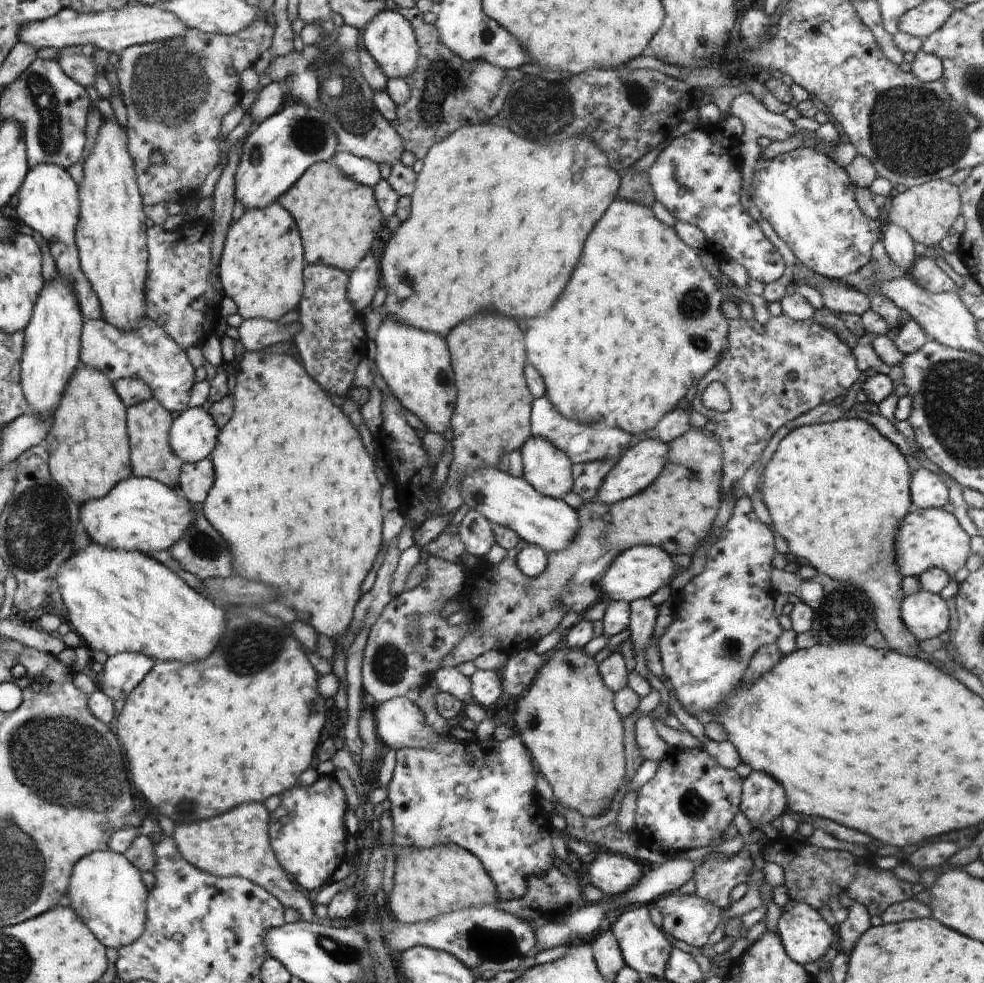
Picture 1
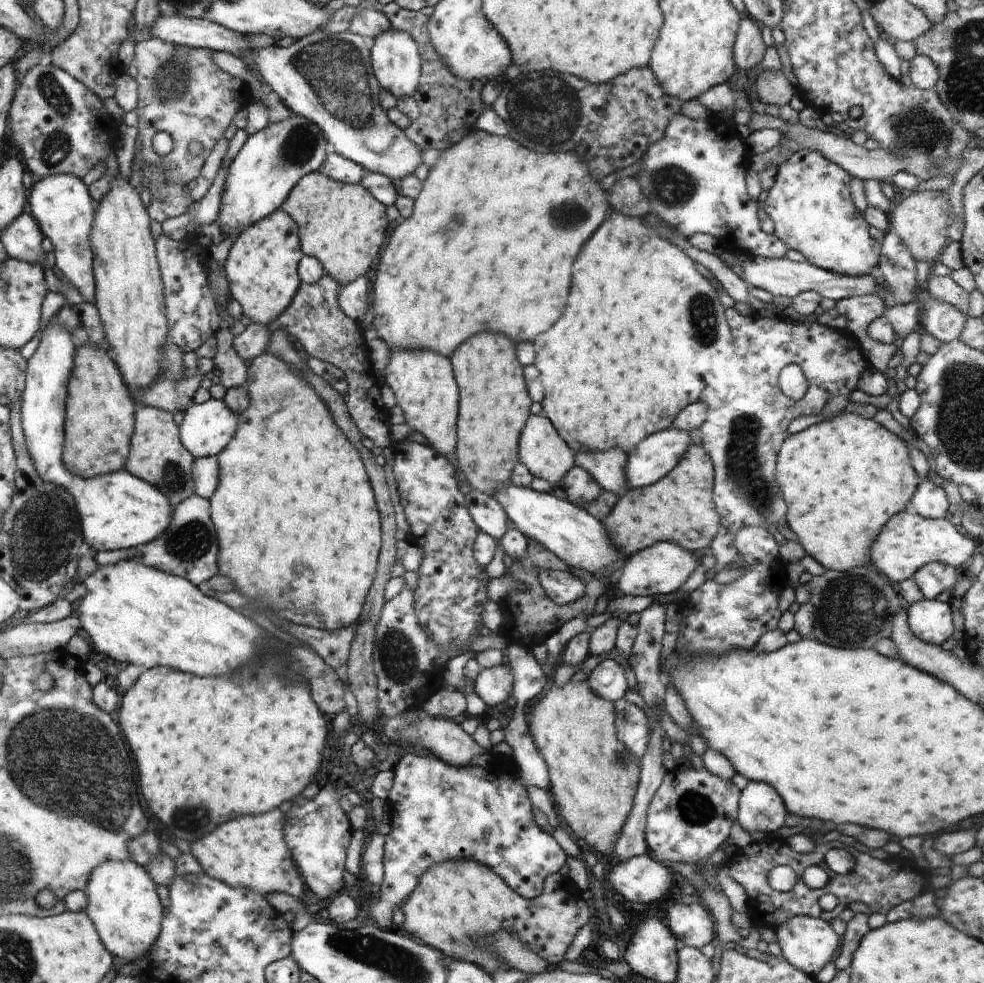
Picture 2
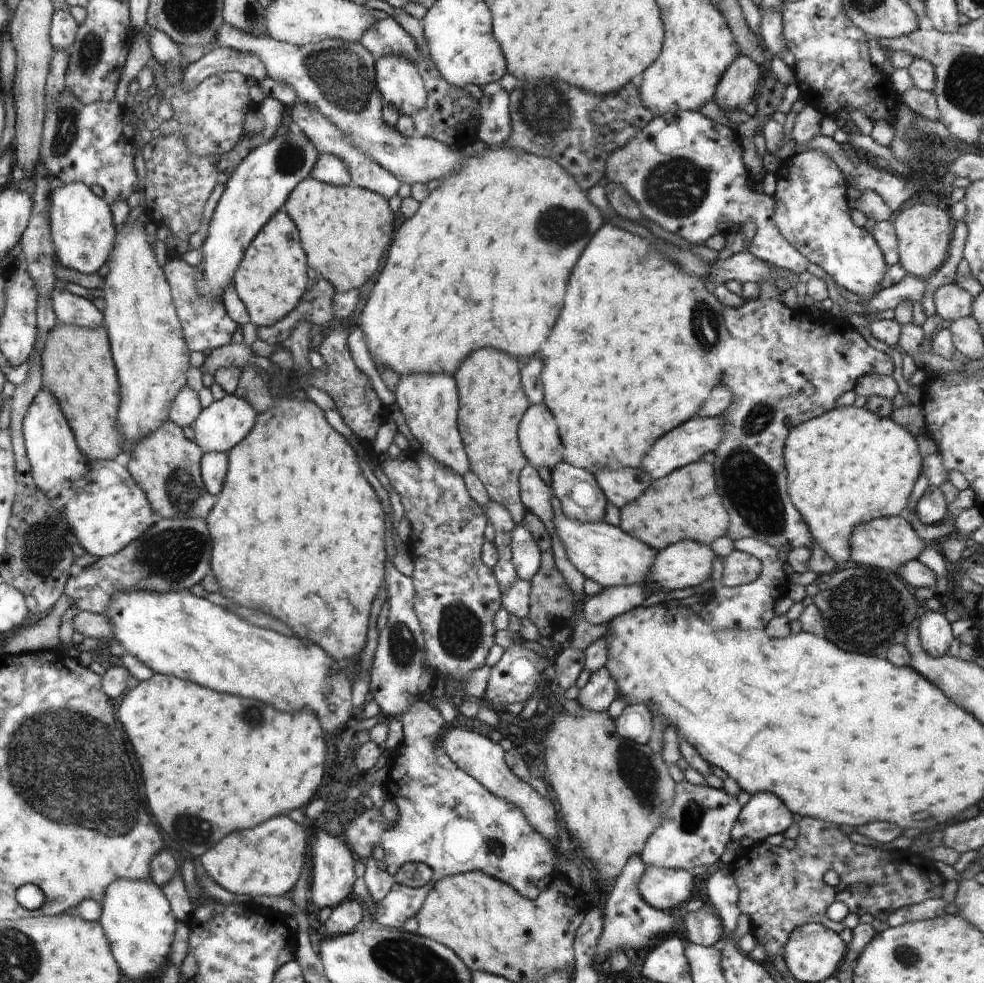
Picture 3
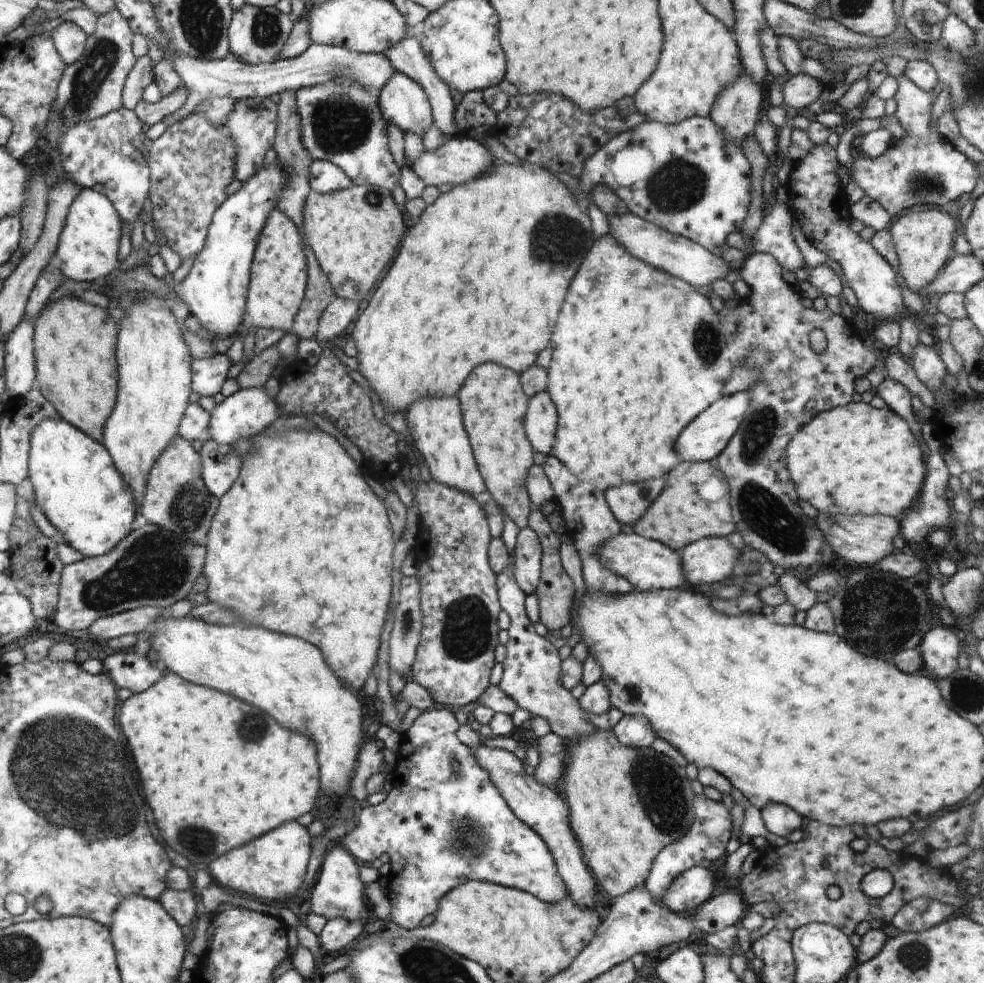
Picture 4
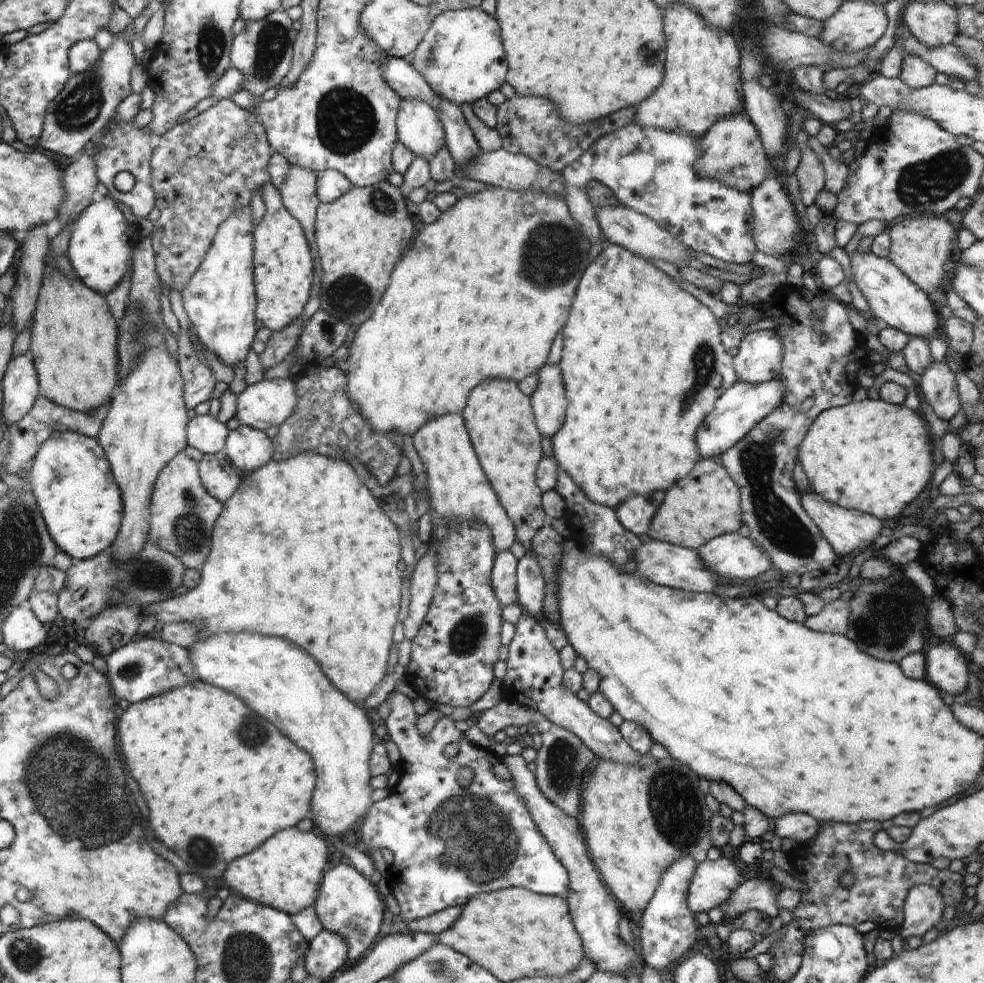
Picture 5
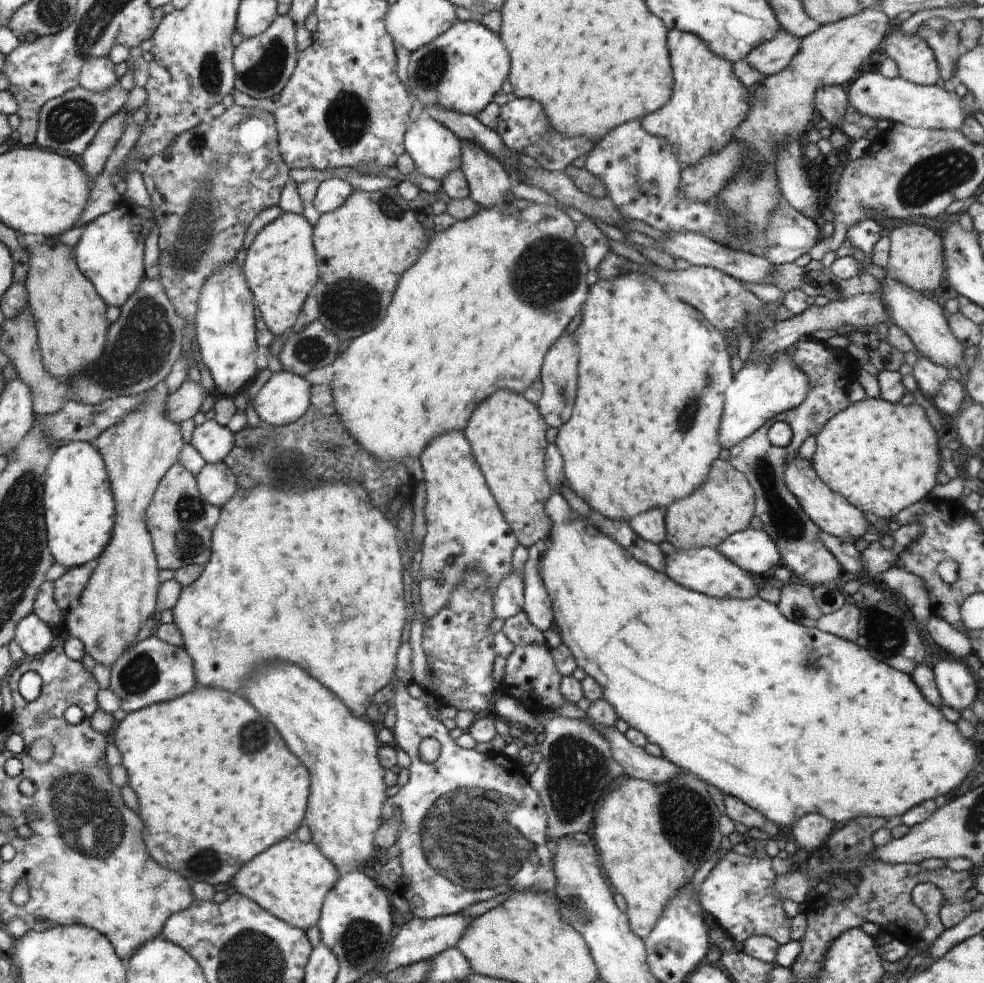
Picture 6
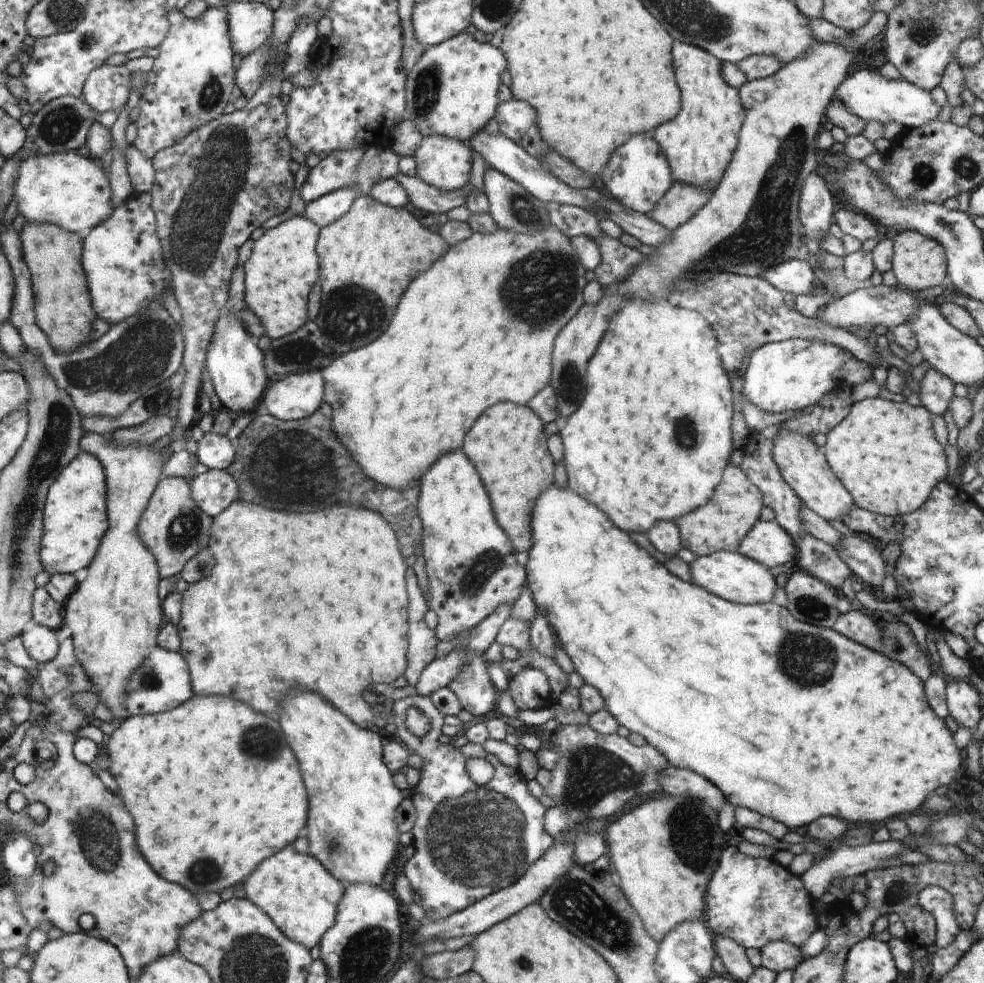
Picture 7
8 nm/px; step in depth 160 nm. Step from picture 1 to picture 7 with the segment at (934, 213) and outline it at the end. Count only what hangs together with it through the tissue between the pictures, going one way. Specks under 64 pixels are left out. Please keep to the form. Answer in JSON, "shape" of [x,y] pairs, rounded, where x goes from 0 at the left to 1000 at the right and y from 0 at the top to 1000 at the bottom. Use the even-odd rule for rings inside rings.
{"shape":[[[915,235],[908,242],[907,275],[912,287],[919,293],[936,295],[959,287],[962,280],[962,260],[959,251],[952,245],[929,235]]]}

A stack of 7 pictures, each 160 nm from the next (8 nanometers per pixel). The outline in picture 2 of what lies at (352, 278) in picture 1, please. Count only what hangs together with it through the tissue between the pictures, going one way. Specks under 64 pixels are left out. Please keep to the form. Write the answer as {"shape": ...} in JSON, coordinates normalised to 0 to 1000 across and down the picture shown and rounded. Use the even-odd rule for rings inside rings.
{"shape":[[[371,280],[362,283],[357,289],[350,291],[345,297],[345,311],[348,318],[366,330],[374,317],[374,298],[377,296],[378,286]]]}

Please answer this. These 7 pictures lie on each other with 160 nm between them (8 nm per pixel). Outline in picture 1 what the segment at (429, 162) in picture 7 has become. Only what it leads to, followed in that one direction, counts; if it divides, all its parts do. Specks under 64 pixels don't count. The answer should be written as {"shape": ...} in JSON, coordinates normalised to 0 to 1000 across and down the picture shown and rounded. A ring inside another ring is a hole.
{"shape":[[[401,10],[385,12],[373,24],[366,41],[367,50],[378,57],[394,80],[415,81],[424,70],[427,47],[425,46],[421,28],[410,15]]]}

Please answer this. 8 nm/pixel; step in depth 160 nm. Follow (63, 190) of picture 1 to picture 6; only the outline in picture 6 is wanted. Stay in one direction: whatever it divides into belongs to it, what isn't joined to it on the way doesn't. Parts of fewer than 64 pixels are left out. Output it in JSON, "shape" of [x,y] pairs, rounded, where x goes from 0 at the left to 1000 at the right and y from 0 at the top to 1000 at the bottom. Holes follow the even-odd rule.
{"shape":[[[125,202],[112,216],[103,218],[87,230],[74,251],[81,275],[106,299],[110,311],[122,313],[138,299],[146,287],[146,251],[155,228],[155,215]]]}

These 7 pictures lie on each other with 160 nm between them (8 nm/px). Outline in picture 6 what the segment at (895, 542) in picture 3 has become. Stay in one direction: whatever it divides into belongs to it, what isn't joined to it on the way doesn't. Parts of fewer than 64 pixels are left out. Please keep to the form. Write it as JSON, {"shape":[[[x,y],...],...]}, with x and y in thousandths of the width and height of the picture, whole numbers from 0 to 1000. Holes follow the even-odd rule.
{"shape":[[[811,460],[799,469],[797,490],[803,501],[810,507],[815,519],[832,535],[838,542],[848,544],[858,551],[870,552],[881,540],[884,540],[884,533],[879,523],[872,519],[861,507],[852,503],[829,482],[824,469],[812,463]]]}

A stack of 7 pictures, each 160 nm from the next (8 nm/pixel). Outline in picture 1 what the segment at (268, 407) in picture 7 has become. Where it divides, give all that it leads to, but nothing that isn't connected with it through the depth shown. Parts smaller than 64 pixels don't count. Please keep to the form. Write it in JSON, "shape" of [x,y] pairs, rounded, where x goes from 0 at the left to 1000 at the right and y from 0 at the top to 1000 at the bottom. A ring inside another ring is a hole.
{"shape":[[[186,414],[174,433],[172,450],[187,471],[200,471],[221,456],[224,437],[206,414]]]}

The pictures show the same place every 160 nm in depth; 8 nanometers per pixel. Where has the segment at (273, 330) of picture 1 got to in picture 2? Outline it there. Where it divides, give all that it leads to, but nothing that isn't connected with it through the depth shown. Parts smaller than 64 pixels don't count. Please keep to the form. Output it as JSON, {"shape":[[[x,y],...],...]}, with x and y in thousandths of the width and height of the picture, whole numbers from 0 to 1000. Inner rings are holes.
{"shape":[[[254,328],[248,338],[239,345],[242,362],[256,367],[270,358],[274,348],[275,337],[272,331]]]}

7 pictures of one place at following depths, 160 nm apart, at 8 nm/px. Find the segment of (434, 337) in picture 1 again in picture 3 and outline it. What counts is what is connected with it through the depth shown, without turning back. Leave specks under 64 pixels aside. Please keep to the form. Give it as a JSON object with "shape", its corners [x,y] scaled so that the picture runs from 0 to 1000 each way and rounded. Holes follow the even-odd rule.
{"shape":[[[431,379],[410,384],[407,381],[401,405],[421,447],[428,452],[429,459],[468,485],[479,478],[464,432],[466,403],[459,383],[453,380],[441,383]]]}

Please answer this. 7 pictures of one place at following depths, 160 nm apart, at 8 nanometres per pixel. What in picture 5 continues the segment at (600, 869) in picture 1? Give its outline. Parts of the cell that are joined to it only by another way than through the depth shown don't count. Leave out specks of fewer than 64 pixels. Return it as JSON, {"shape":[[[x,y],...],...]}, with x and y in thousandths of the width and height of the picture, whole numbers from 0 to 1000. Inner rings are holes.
{"shape":[[[731,872],[708,878],[699,904],[699,924],[704,928],[733,925],[758,894],[744,874]]]}

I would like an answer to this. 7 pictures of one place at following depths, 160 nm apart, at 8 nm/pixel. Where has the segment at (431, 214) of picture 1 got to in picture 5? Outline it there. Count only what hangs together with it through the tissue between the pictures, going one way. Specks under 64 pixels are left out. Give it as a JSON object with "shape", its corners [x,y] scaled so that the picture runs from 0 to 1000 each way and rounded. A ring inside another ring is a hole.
{"shape":[[[504,191],[504,193],[494,193],[485,195],[467,202],[464,208],[453,217],[448,216],[448,220],[440,227],[432,229],[432,233],[427,235],[422,246],[411,257],[404,266],[404,271],[400,273],[396,281],[394,295],[390,299],[390,307],[382,311],[382,319],[365,331],[353,363],[354,386],[353,402],[355,406],[363,411],[367,422],[372,426],[377,435],[383,440],[388,440],[396,446],[398,439],[402,442],[415,442],[420,444],[428,434],[439,428],[443,424],[456,421],[467,421],[472,417],[472,411],[476,407],[476,401],[480,395],[484,395],[490,387],[494,385],[506,385],[521,387],[527,390],[539,383],[545,380],[555,370],[557,356],[561,352],[561,346],[565,340],[573,334],[587,285],[591,283],[591,277],[596,275],[598,267],[598,254],[600,247],[596,239],[590,235],[588,228],[580,221],[575,204],[569,200],[559,200],[554,196],[547,196],[543,193],[521,194],[518,192]],[[533,208],[542,209],[539,218],[533,217]]]}

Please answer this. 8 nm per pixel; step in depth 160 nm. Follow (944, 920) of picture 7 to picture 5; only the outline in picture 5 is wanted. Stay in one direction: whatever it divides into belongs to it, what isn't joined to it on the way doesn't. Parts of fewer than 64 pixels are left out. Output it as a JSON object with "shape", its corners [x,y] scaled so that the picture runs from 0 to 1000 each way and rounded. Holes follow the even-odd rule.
{"shape":[[[929,900],[919,917],[918,941],[913,950],[919,956],[925,952],[938,953],[943,946],[956,943],[960,918],[952,903]]]}

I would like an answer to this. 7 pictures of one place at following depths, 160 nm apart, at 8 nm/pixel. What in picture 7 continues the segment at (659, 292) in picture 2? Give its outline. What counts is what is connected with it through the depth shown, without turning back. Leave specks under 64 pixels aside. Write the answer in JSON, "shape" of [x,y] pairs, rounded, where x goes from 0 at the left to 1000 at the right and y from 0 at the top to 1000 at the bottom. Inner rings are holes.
{"shape":[[[639,304],[636,306],[635,311],[631,313],[631,316],[621,326],[621,330],[618,331],[618,336],[609,348],[608,354],[604,359],[604,364],[600,366],[598,370],[598,378],[595,380],[595,389],[598,391],[598,397],[596,397],[596,403],[593,403],[593,409],[596,411],[589,411],[589,415],[581,421],[570,428],[570,434],[568,436],[568,443],[570,444],[572,455],[573,455],[573,466],[572,471],[576,478],[576,496],[585,499],[589,505],[598,508],[598,511],[605,513],[610,519],[614,520],[614,523],[618,524],[618,527],[630,538],[638,543],[641,541],[654,541],[658,542],[669,530],[671,529],[689,529],[691,525],[699,523],[699,521],[706,520],[711,516],[714,516],[718,511],[722,511],[726,506],[728,495],[732,492],[734,488],[735,478],[738,473],[742,470],[742,463],[747,458],[744,455],[744,421],[746,415],[744,414],[744,396],[742,394],[742,388],[738,381],[738,376],[736,374],[734,365],[732,364],[729,353],[731,352],[729,344],[725,334],[718,329],[718,326],[710,318],[704,315],[699,315],[697,313],[691,313],[686,311],[681,311],[679,306],[669,306],[663,307],[657,304]]]}

